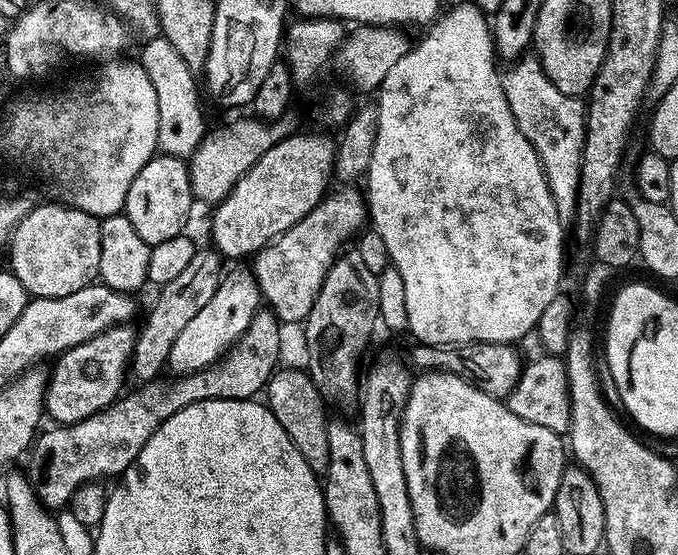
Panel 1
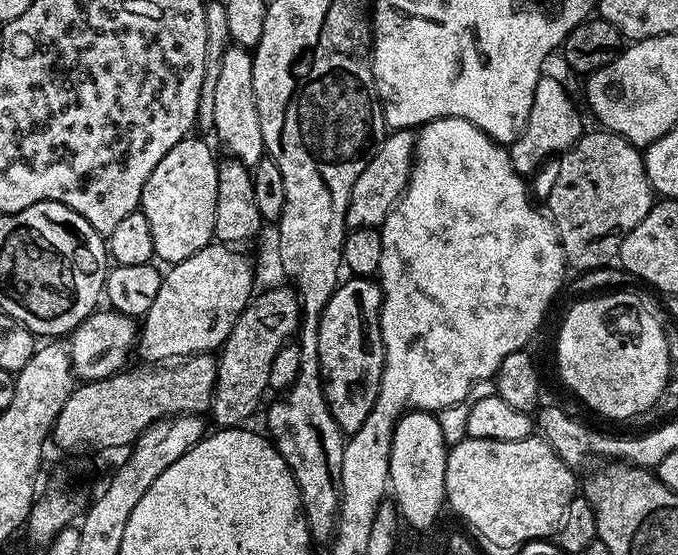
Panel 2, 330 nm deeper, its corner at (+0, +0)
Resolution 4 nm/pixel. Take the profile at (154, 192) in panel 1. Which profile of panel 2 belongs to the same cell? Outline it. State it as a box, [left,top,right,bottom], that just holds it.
[139,138,218,266]

